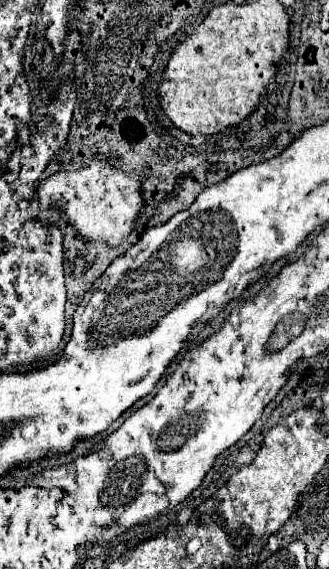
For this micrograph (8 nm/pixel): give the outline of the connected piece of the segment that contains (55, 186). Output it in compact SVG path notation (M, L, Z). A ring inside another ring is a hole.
M96 154L88 166L80 168L74 174L68 172L52 174L48 180L40 183L33 199L39 202L39 212L46 208L54 208L60 215L67 216L71 224L76 224L78 232L85 239L118 246L120 240L135 228L136 218L140 216L142 210L140 184L142 176L134 172L126 174L122 170L116 170L108 164L106 158Z

